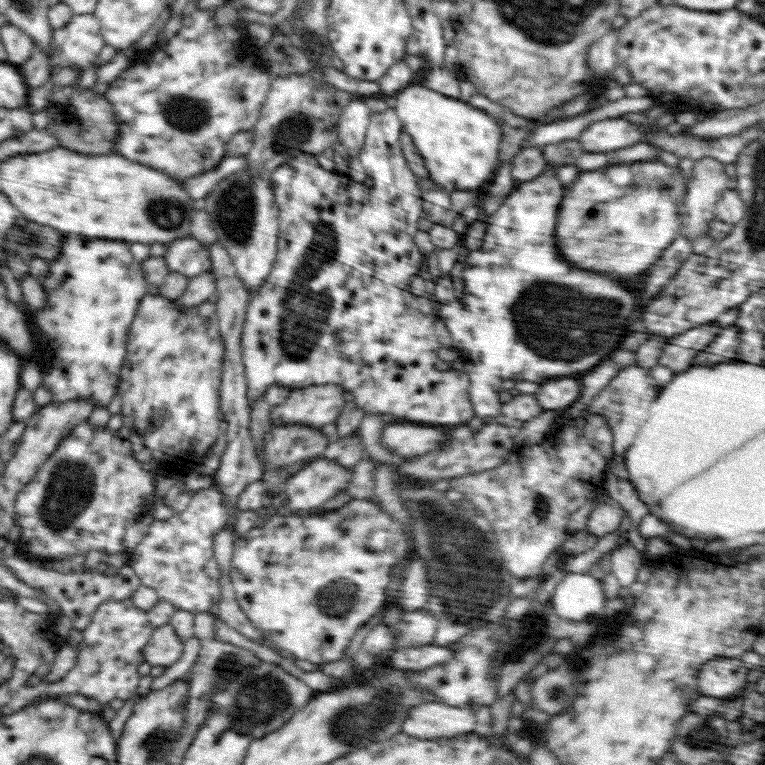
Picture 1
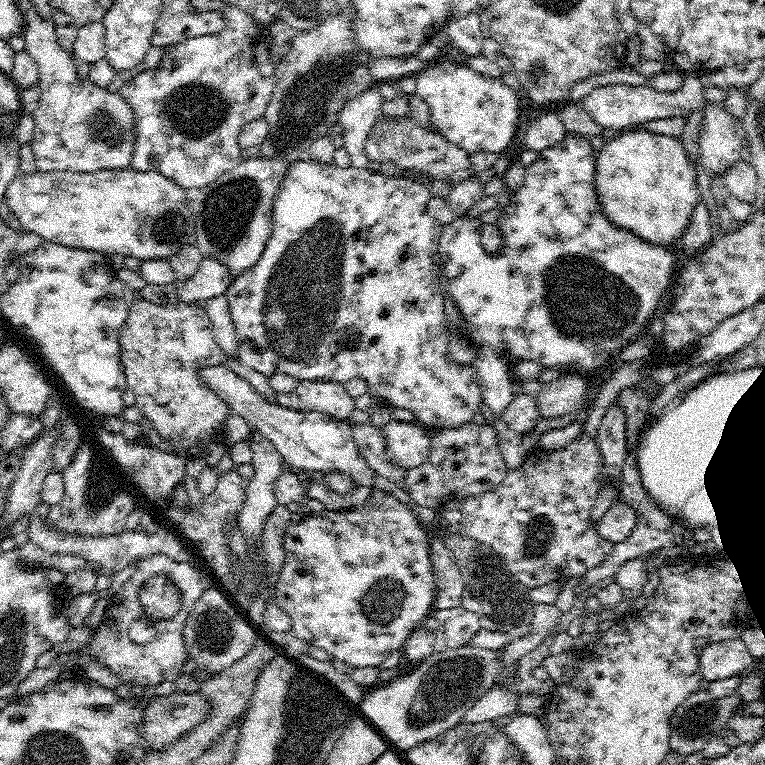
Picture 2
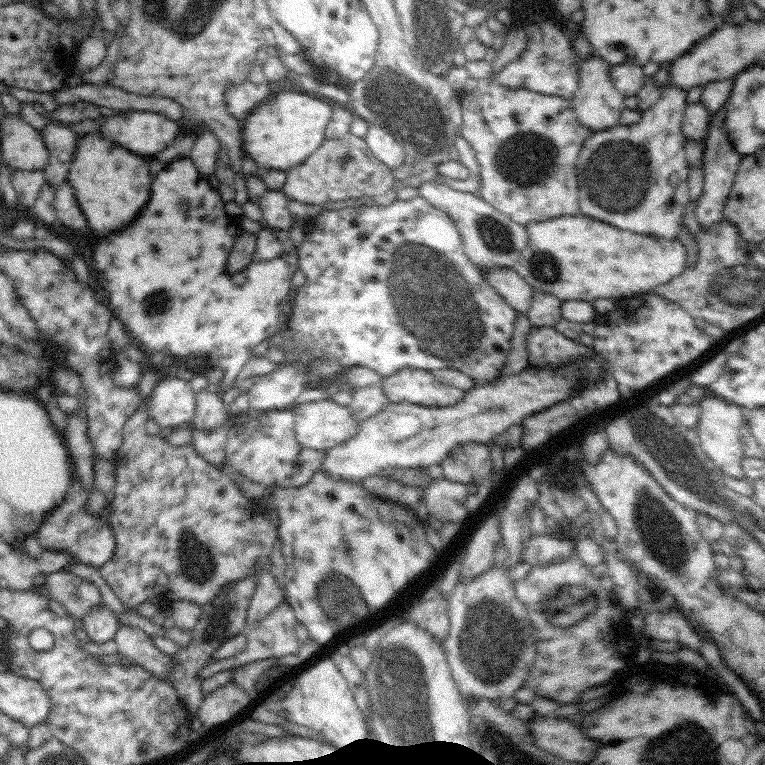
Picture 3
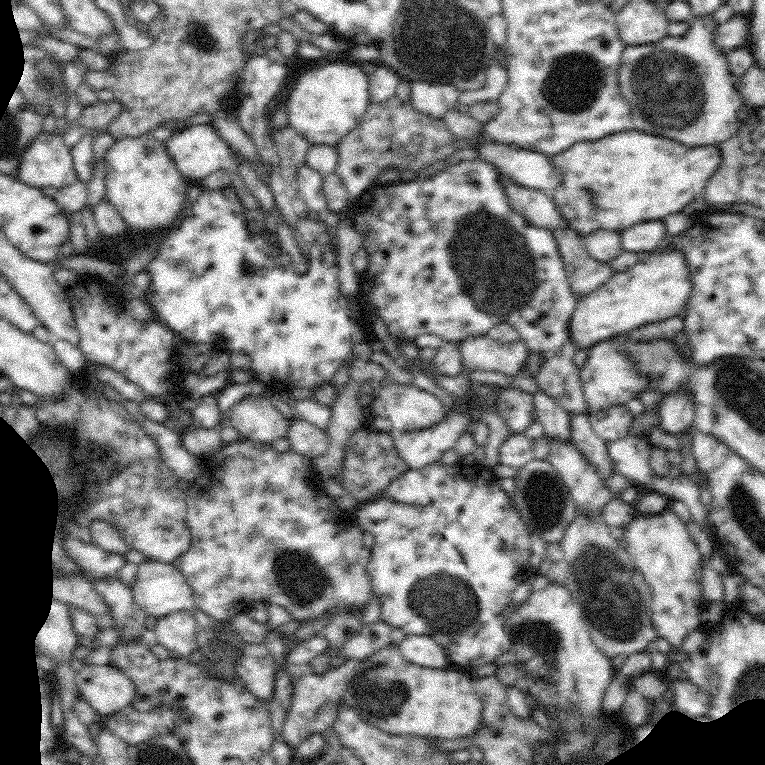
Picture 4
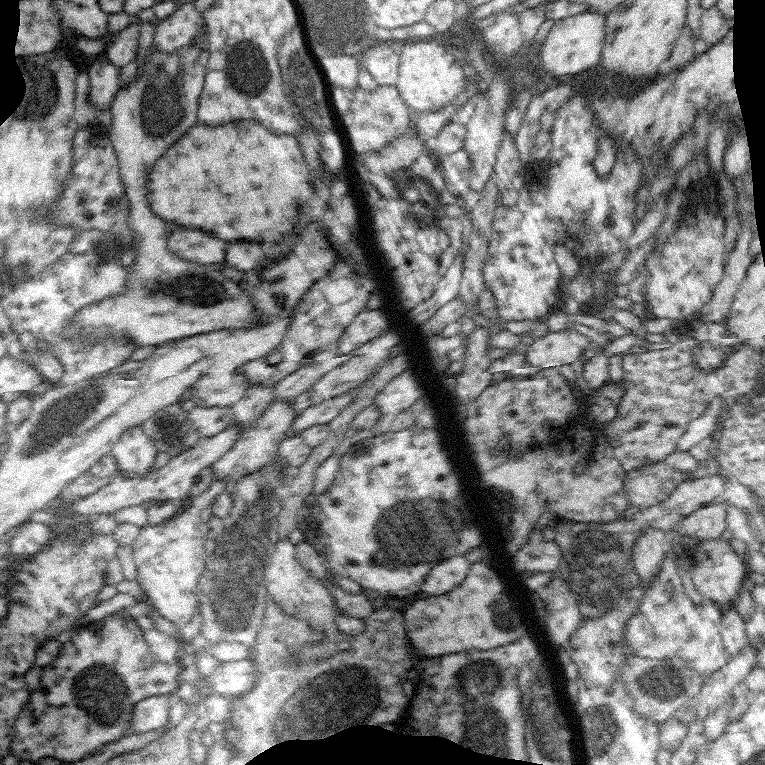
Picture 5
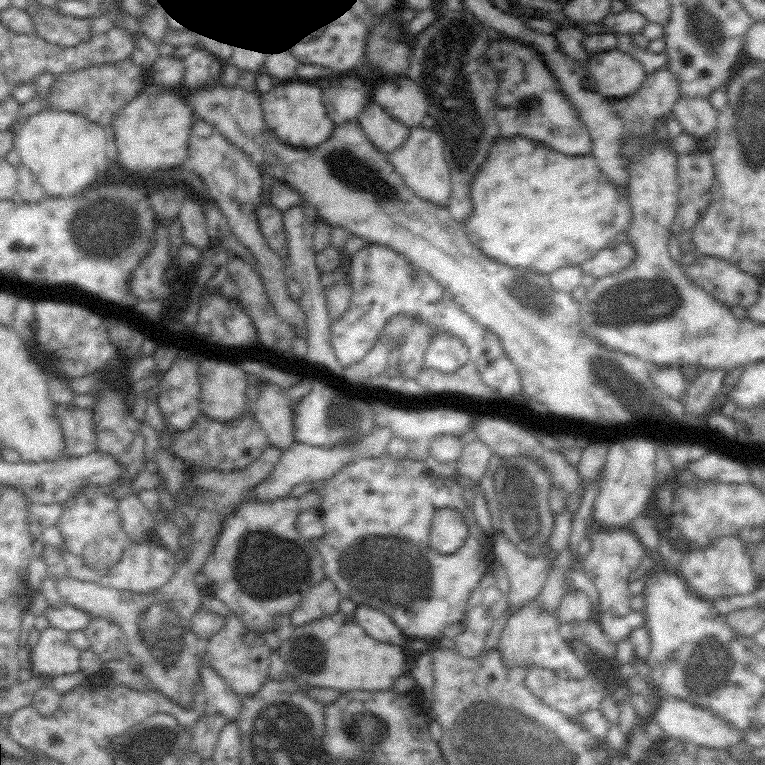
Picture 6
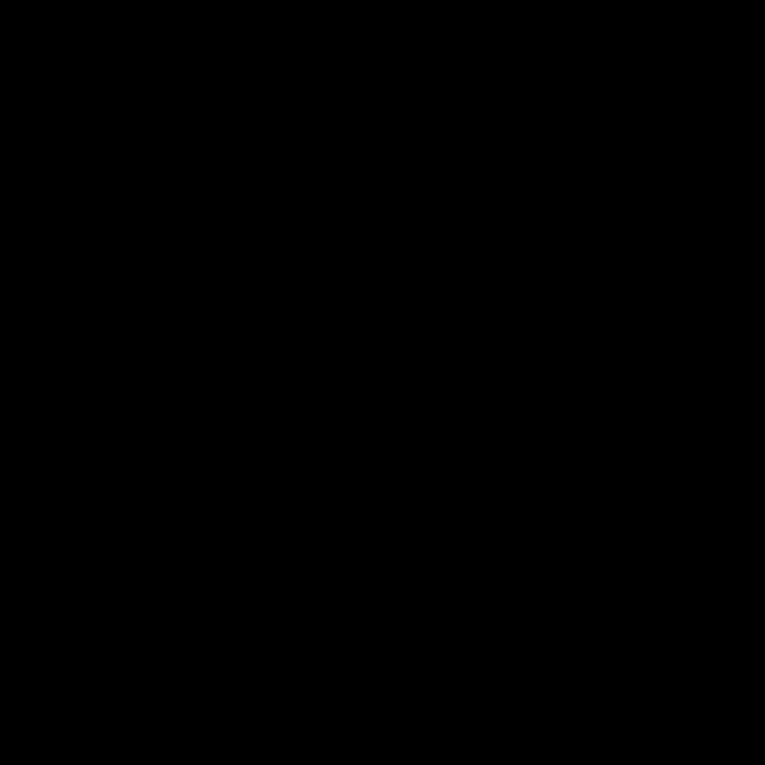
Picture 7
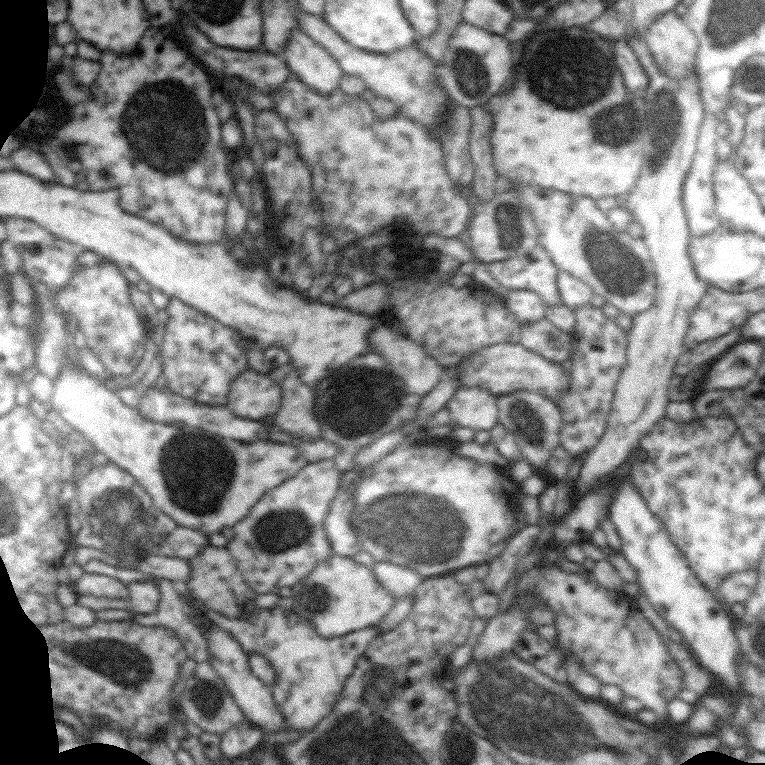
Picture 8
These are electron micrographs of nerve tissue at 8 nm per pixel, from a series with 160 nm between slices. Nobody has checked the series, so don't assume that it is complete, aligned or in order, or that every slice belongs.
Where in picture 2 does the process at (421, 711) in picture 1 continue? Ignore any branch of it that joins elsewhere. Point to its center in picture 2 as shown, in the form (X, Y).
(496, 703)

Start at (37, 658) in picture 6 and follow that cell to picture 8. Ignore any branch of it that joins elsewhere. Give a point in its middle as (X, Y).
(93, 584)

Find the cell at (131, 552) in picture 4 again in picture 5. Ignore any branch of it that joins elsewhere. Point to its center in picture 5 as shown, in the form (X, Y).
(703, 424)

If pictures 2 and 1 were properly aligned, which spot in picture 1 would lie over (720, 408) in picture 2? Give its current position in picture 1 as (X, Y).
(708, 398)

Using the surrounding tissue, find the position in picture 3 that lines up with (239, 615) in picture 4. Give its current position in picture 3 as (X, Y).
(151, 614)

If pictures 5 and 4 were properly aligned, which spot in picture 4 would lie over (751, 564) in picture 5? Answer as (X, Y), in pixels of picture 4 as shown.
(74, 674)

